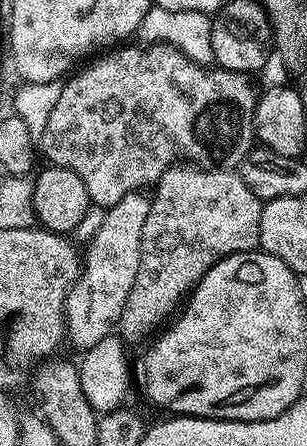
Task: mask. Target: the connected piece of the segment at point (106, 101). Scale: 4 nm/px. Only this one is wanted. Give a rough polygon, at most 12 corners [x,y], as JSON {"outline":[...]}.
{"outline":[[169,46],[62,84],[40,139],[113,207],[241,164],[259,93]]}

